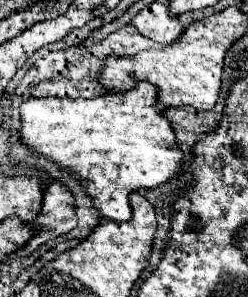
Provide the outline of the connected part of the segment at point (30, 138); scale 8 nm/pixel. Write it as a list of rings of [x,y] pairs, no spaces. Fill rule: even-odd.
[[[139,81],[129,91],[109,91],[95,99],[27,99],[21,105],[21,143],[57,167],[77,175],[103,219],[129,221],[129,193],[165,183],[179,171],[181,149],[155,103],[157,89]]]

